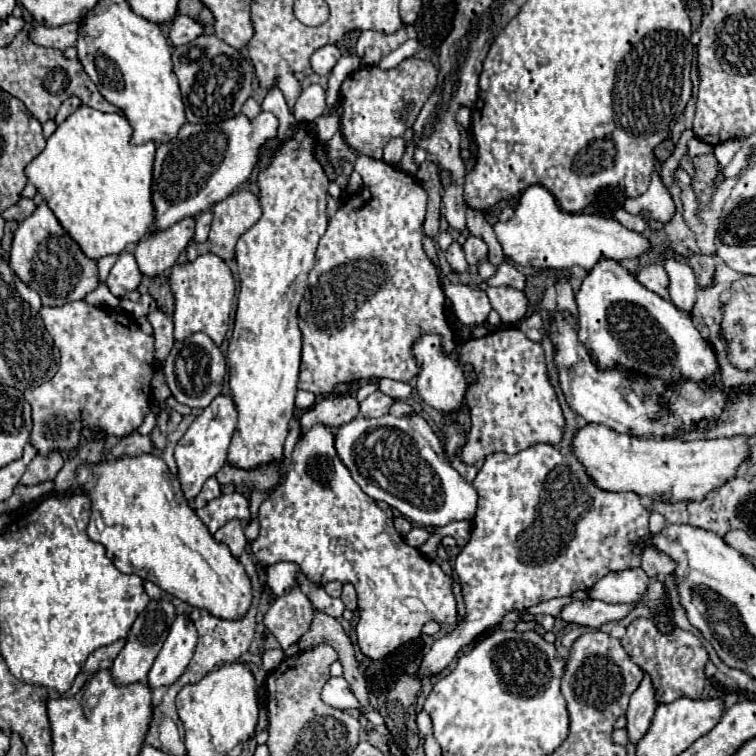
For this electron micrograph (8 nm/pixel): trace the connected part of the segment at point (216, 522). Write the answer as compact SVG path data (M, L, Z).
M239 492L221 494L219 498L211 500L203 508L199 508L197 516L203 520L203 524L209 528L209 532L215 534L225 522L229 522L233 518L249 522L249 502Z

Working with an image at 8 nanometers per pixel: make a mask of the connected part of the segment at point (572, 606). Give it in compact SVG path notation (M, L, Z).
M585 598L585 600L571 600L561 608L559 618L563 622L573 622L579 626L599 628L607 622L621 620L629 612L631 604L607 604L601 600Z

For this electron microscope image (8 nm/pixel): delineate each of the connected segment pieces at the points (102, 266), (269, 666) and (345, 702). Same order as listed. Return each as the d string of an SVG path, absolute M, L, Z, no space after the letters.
M105 256L101 260L97 260L97 266L99 266L99 282L105 282L107 276L109 276L109 270L113 268L117 256Z
M279 648L279 650L267 650L265 654L263 654L263 668L265 670L273 670L273 668L277 668L279 666L279 662L285 658L285 654L283 654L283 650Z
M329 678L327 684L323 686L321 698L325 704L339 708L339 710L349 710L349 708L359 708L359 702L355 698L355 694L351 692L349 684L345 682L345 678Z

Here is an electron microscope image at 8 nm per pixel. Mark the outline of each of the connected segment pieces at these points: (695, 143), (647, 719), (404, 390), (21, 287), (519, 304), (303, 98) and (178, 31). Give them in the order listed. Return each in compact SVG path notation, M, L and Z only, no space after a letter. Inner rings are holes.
M693 137L687 144L687 150L691 157L707 155L713 153L714 148L703 142L702 140Z
M645 674L641 686L633 692L627 714L625 714L627 716L625 730L627 730L627 738L631 744L637 744L645 736L645 732L649 730L655 708L657 708L657 704L653 698L653 686L651 686L649 676Z
M383 378L377 382L377 386L379 386L379 392L391 396L393 400L405 400L411 396L411 386L405 382L393 382L393 380Z
M13 274L13 280L15 280L17 292L21 294L21 298L23 298L33 310L39 310L39 308L41 308L41 298L39 298L39 294L37 294L33 288L29 288L25 282L21 282L15 274Z
M487 288L487 296L491 300L493 310L499 312L505 324L513 324L521 320L527 312L527 298L521 290L513 288Z
M311 84L297 98L293 114L295 118L299 118L299 122L313 122L325 112L325 106L327 106L326 90L319 84Z
M177 16L175 20L171 20L171 30L169 30L169 38L173 42L173 46L183 46L189 44L193 38L203 34L203 26L187 16Z

